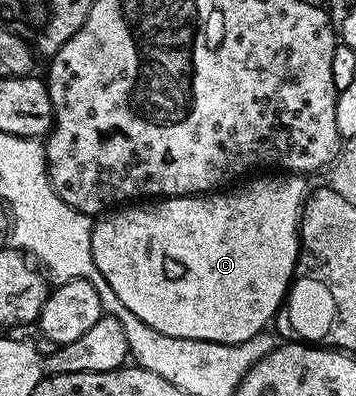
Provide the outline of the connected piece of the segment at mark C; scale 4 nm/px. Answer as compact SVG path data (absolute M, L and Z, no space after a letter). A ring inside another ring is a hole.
M271 172L268 175L268 178L252 177L250 179L252 182L240 190L227 188L222 192L192 194L186 198L143 200L138 204L123 204L104 213L91 227L91 251L101 276L109 280L109 288L113 288L117 300L121 300L121 304L125 304L125 308L129 308L133 316L145 320L149 328L165 332L165 336L177 336L185 340L209 340L217 344L241 344L253 336L264 333L268 329L271 317L278 310L280 313L289 293L291 279L295 277L295 264L299 261L299 220L303 212L305 195L309 190L309 186L303 183L306 181L300 175L290 172Z

